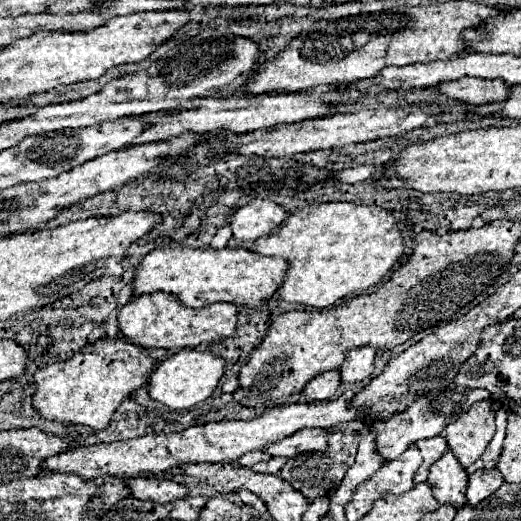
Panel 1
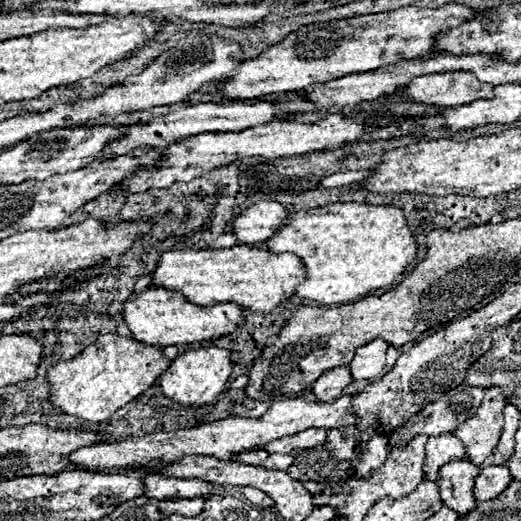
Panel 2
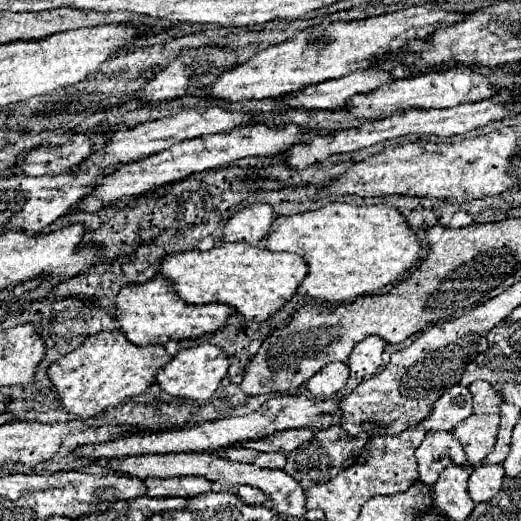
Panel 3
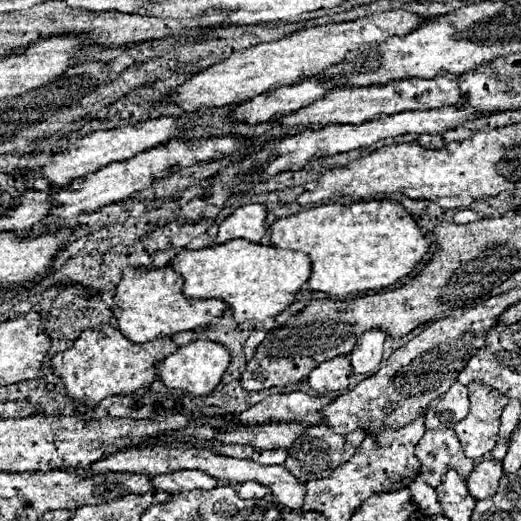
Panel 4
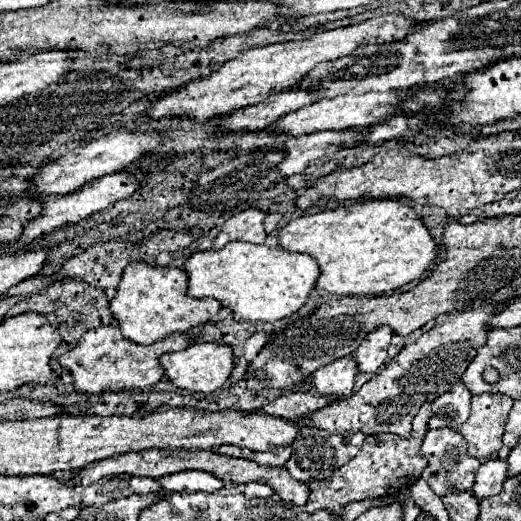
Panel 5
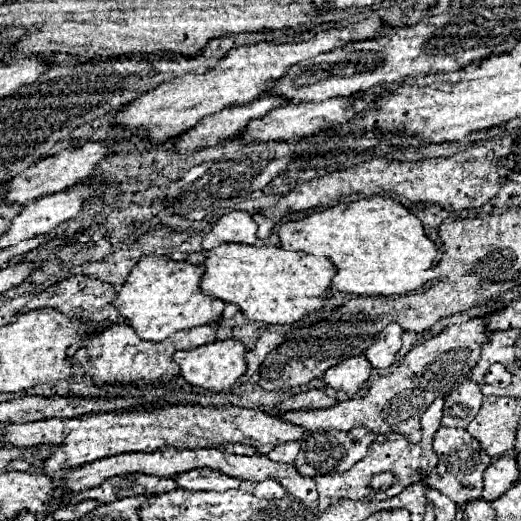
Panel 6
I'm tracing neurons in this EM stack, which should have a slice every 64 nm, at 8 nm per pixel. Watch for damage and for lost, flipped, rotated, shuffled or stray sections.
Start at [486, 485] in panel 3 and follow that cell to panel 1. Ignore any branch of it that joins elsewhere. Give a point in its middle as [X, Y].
[484, 483]

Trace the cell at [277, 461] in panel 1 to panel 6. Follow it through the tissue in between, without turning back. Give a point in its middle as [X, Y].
[287, 452]

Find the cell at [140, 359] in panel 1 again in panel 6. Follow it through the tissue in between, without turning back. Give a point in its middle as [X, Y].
[118, 355]

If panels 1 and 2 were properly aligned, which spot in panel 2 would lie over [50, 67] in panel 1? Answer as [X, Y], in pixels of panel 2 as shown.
[43, 67]

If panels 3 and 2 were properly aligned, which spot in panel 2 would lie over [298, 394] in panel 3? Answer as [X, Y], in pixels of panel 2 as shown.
[305, 394]

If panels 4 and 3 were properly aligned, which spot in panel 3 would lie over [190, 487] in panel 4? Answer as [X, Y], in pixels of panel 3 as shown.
[192, 490]

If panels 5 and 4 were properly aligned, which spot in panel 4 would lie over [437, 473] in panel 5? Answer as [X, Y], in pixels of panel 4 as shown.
[435, 471]

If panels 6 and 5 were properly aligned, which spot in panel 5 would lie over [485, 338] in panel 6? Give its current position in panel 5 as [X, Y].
[476, 337]

